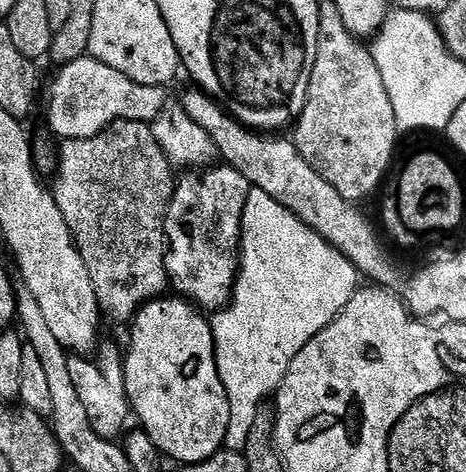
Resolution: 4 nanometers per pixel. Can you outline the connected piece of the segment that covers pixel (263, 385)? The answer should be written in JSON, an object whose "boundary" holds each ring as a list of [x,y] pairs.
{"boundary":[[[251,189],[249,191],[249,199],[245,199],[245,211],[241,215],[241,239],[239,240],[239,271],[235,275],[235,287],[231,291],[230,308],[244,309],[247,313],[259,317],[259,329],[246,329],[247,317],[243,313],[231,313],[232,311],[219,311],[214,314],[211,321],[211,330],[213,331],[213,339],[215,340],[215,358],[217,359],[217,371],[221,375],[221,383],[225,387],[225,395],[229,399],[229,407],[231,408],[231,431],[229,434],[229,445],[232,450],[243,451],[247,448],[247,440],[249,439],[249,431],[252,430],[253,421],[255,420],[259,409],[264,408],[267,396],[274,394],[279,388],[279,384],[283,381],[283,376],[287,373],[287,366],[293,363],[293,359],[297,359],[297,355],[301,351],[301,347],[305,347],[305,343],[309,343],[309,339],[313,339],[317,334],[329,327],[332,319],[338,317],[340,311],[349,303],[349,299],[353,299],[353,295],[357,292],[361,285],[361,274],[355,265],[345,255],[341,255],[341,251],[337,251],[331,246],[321,235],[317,235],[317,231],[310,229],[305,223],[301,223],[301,219],[297,219],[297,215],[293,215],[293,211],[289,211],[285,207],[281,207],[281,203],[277,203],[277,199],[269,199],[269,195],[265,195],[265,191],[260,189]]]}

